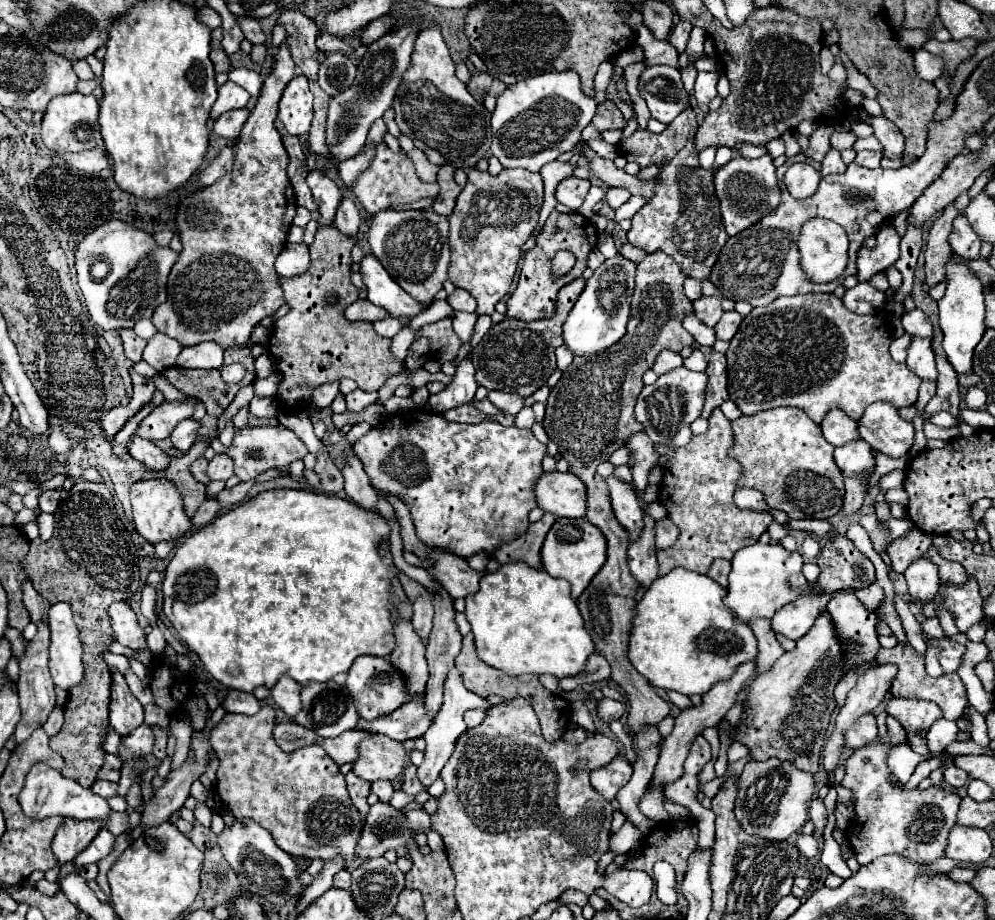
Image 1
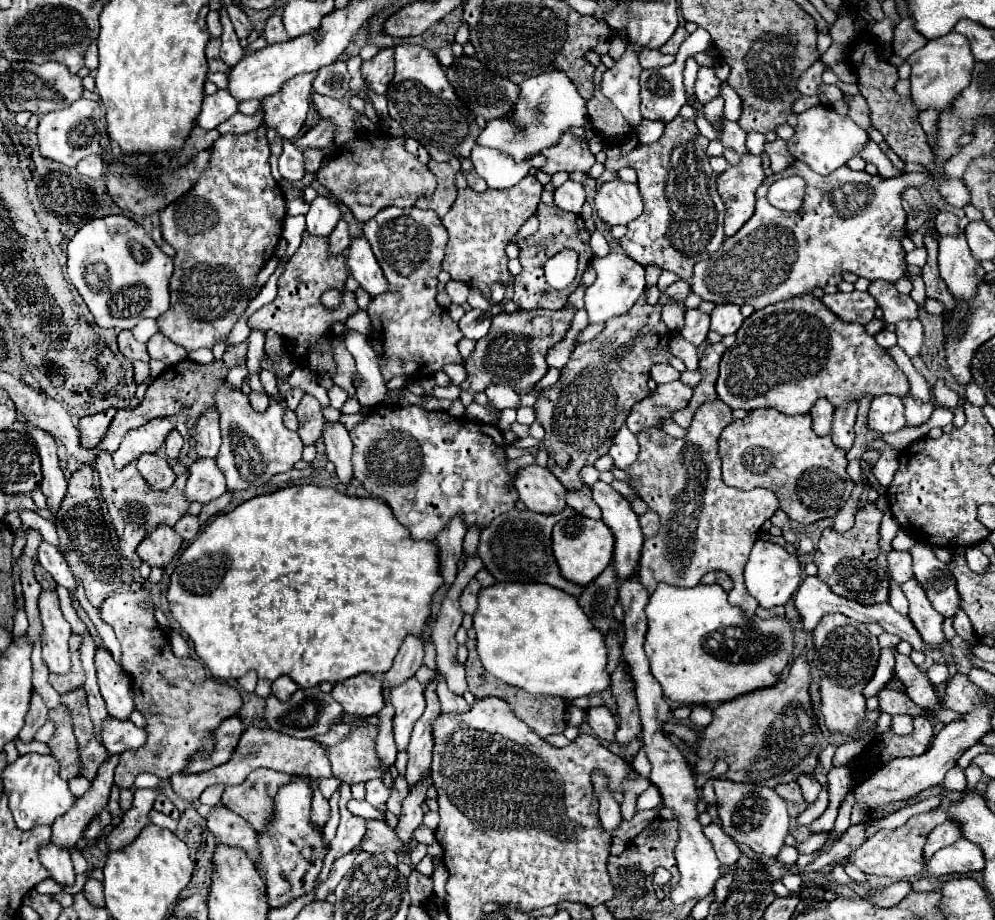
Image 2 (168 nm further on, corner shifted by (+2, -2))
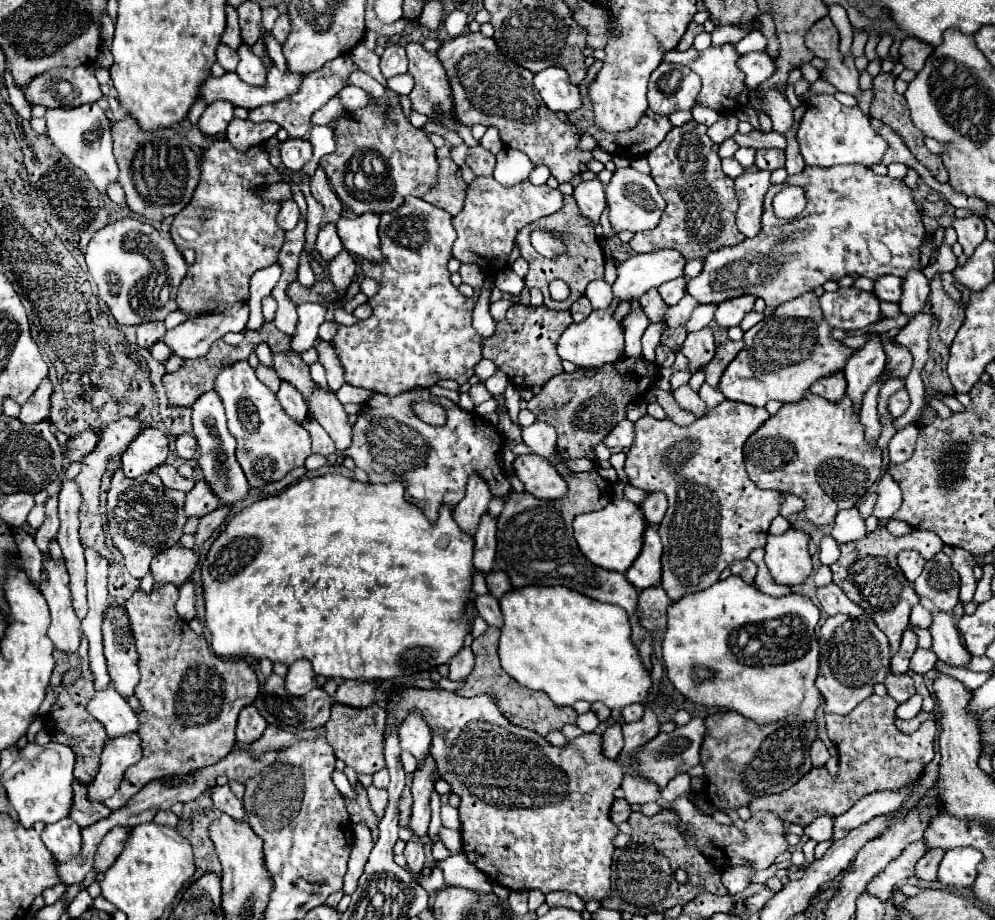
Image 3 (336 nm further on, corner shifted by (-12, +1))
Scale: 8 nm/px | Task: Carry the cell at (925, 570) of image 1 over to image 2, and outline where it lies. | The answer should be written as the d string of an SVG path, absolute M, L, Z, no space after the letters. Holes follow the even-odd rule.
M908 581L908 583L900 585L900 589L902 589L902 593L906 595L906 599L910 603L908 617L916 625L918 635L922 637L922 641L932 651L938 651L942 647L942 643L946 641L944 631L942 631L944 617L940 613L936 613L936 609L928 601L924 589L920 589L920 585L916 585L916 581Z

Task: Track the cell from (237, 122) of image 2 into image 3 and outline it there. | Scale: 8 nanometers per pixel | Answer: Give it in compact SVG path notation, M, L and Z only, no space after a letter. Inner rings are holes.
M234 118L230 126L226 128L228 140L238 148L238 150L248 150L254 144L262 144L268 138L272 138L280 126L276 122L250 122L250 120L240 120Z

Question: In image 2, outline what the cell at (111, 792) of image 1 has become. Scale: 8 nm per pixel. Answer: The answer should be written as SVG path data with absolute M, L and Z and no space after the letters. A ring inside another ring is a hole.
M76 777L76 779L70 779L70 781L68 781L68 787L70 787L70 791L72 791L76 797L82 797L82 795L90 789L90 781L84 779L84 777Z

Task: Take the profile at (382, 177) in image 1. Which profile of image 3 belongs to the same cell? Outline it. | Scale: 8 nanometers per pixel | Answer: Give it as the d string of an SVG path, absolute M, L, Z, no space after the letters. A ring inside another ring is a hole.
M388 90L382 98L372 98L372 102L364 110L346 112L334 126L336 132L336 150L328 156L322 156L322 168L328 174L328 180L336 192L336 196L354 212L354 214L384 214L402 206L406 196L424 196L438 184L438 160L436 150L428 142L426 132L414 128L410 120L404 116L402 106L398 102L398 94Z

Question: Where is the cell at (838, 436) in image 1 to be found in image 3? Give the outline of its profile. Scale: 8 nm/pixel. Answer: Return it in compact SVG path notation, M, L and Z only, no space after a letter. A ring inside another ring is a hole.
M834 374L834 376L818 380L810 388L810 394L822 396L822 398L826 398L830 402L840 402L844 398L844 394L846 394L846 378L844 378L844 374Z

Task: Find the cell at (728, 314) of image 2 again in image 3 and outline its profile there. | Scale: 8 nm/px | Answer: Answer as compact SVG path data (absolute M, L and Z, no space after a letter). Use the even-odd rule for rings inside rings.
M750 294L746 296L740 296L740 298L732 298L732 300L726 300L722 304L718 304L718 310L716 310L716 322L718 326L722 328L730 328L730 326L738 326L742 322L742 318L752 312L754 308L754 300Z

